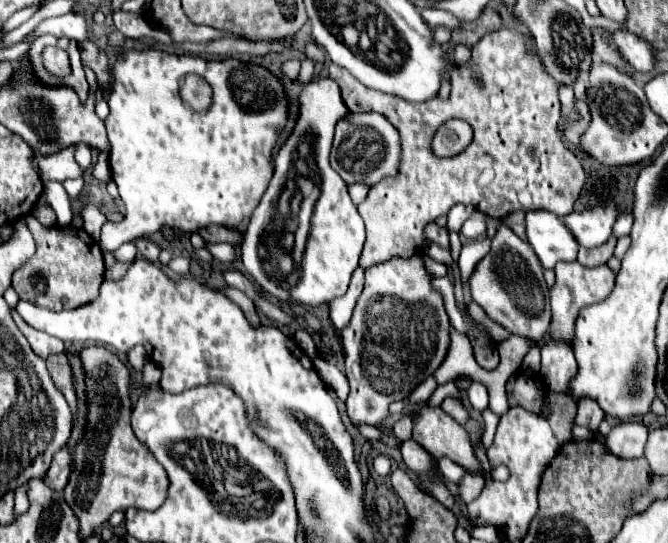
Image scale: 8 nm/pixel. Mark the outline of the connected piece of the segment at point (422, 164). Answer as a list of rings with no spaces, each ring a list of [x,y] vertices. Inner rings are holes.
[[[501,30],[484,36],[472,49],[472,60],[468,66],[454,68],[450,76],[450,98],[442,100],[438,96],[414,104],[408,100],[398,100],[396,96],[386,96],[378,90],[366,88],[360,80],[356,80],[346,68],[330,64],[330,78],[338,82],[342,90],[342,98],[350,112],[378,112],[398,128],[402,140],[402,164],[398,166],[398,176],[386,176],[370,188],[370,196],[358,206],[358,212],[366,224],[366,244],[362,250],[360,266],[370,268],[374,264],[392,260],[392,258],[410,258],[420,254],[426,244],[424,228],[428,222],[434,222],[438,216],[448,214],[454,204],[474,206],[484,214],[484,206],[490,210],[490,218],[504,218],[510,212],[522,210],[530,212],[543,207],[556,216],[566,216],[574,210],[574,202],[580,196],[584,186],[584,170],[580,160],[562,144],[558,138],[558,118],[560,118],[560,100],[558,100],[558,84],[550,80],[544,72],[542,64],[538,64],[538,54],[534,54],[530,38],[518,30]],[[460,118],[472,126],[474,138],[468,148],[452,158],[436,158],[430,150],[430,142],[434,132],[446,120]]]

